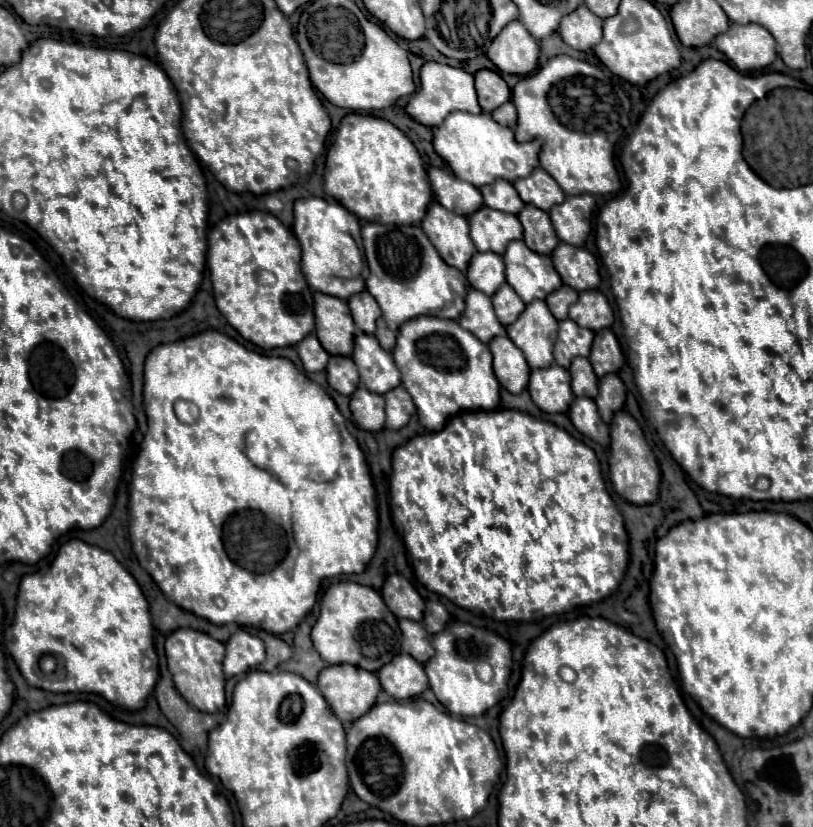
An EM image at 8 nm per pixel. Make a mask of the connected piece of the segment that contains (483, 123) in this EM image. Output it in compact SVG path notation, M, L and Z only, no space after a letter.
M452 112L446 120L434 128L434 150L436 154L448 162L454 176L482 188L502 178L508 182L516 182L518 178L530 176L534 168L540 166L538 154L542 148L542 140L534 138L528 142L518 142L514 132L508 126L498 124L490 114L468 114L468 112Z

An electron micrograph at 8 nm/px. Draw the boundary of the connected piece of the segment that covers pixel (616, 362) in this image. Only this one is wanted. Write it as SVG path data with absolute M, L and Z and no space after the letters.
M604 328L602 332L596 332L594 348L590 352L590 364L596 372L596 376L602 378L606 374L618 372L622 368L622 362L624 362L624 356L622 356L622 350L620 350L618 340L612 334L612 330Z

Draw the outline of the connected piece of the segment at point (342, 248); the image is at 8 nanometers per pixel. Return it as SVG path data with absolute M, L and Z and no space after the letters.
M302 198L294 202L294 224L292 232L298 238L300 250L302 250L302 274L310 288L336 296L340 300L348 300L352 294L358 294L366 286L366 260L364 260L364 248L362 248L362 238L360 238L360 220L350 214L346 208L340 204L326 202L324 198Z

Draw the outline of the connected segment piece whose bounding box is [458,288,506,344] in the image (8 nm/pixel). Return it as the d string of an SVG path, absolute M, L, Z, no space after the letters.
M474 288L466 296L466 310L460 316L458 324L468 332L472 332L484 344L488 344L494 336L506 334L506 330L502 328L502 324L498 324L498 318L494 316L490 296Z

